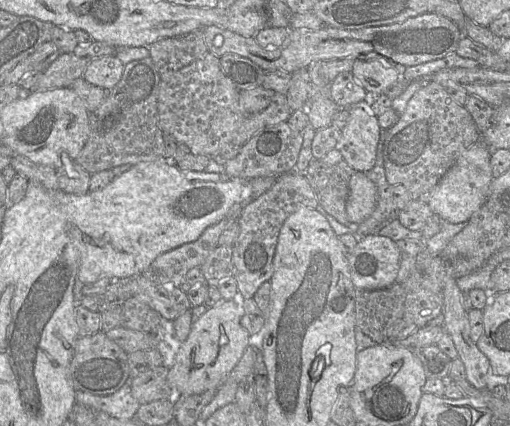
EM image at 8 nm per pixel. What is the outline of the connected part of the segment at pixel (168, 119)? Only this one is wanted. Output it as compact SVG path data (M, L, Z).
M205 54L175 72L161 74L158 97L159 126L193 154L212 156L226 144L242 146L257 132L288 120L293 111L286 94L275 93L270 105L259 113L249 114L240 106L240 91L224 74L220 58Z

